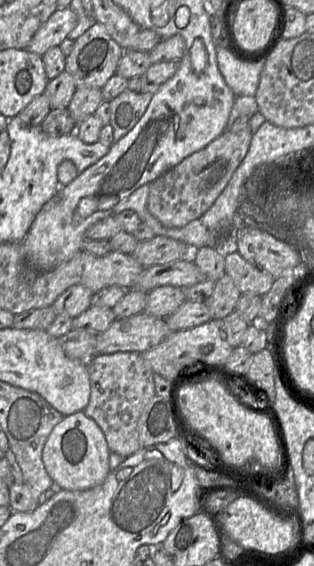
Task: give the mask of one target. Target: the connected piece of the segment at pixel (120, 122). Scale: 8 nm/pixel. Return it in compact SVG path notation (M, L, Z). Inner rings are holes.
M126 89L109 101L114 142L119 141L134 128L146 112L152 97L151 93L135 93Z

